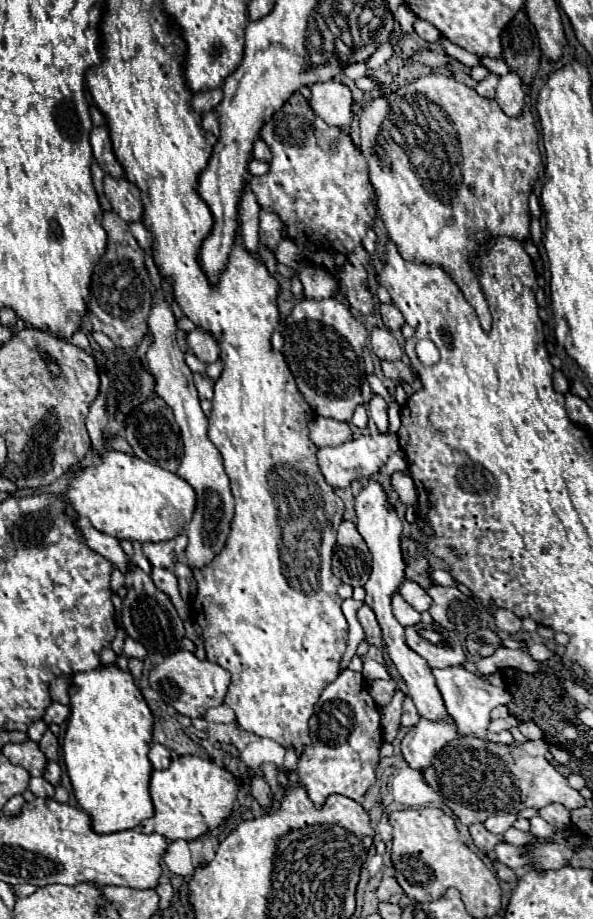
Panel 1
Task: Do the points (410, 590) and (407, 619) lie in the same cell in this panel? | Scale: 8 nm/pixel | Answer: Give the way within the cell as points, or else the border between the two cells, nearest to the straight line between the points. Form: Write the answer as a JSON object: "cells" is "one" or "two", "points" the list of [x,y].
{"cells":"two","points":[[399,590],[400,595],[404,598],[404,601],[406,601],[406,603],[409,603],[414,609],[416,609],[416,611],[419,611],[421,613]]}

